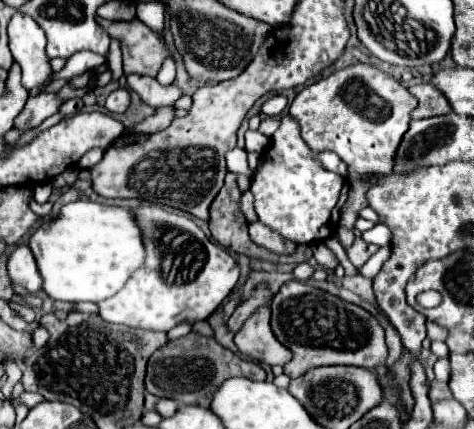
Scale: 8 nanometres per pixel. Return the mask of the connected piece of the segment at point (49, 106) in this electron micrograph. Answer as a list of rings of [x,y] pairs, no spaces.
[[[44,92],[34,98],[28,98],[24,110],[18,114],[16,128],[36,128],[40,126],[48,116],[56,114],[62,106],[62,100],[58,98],[58,92]]]

